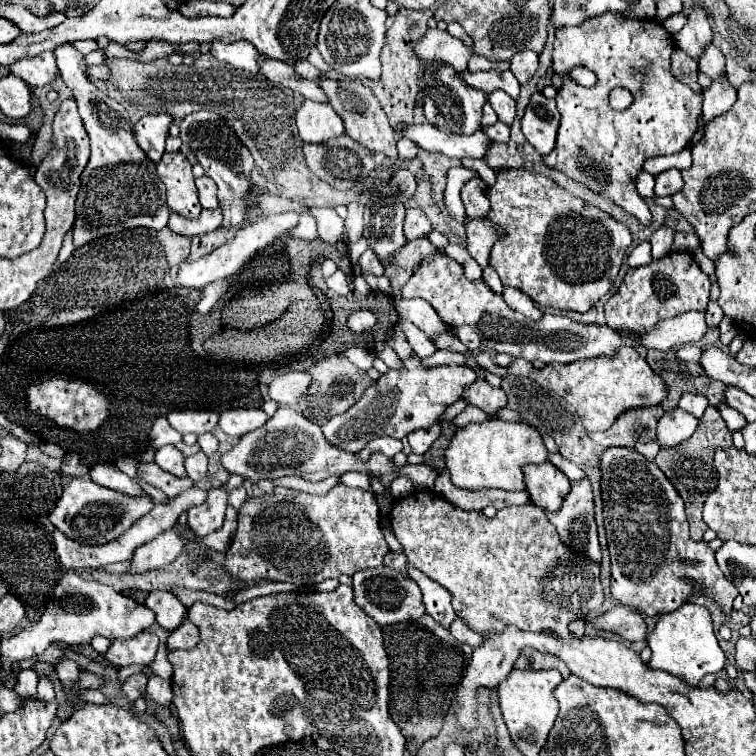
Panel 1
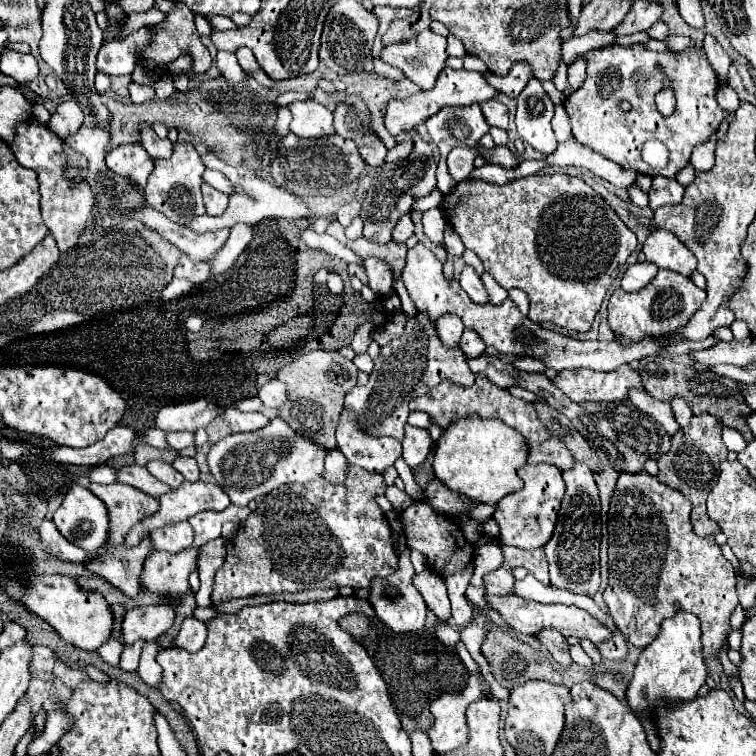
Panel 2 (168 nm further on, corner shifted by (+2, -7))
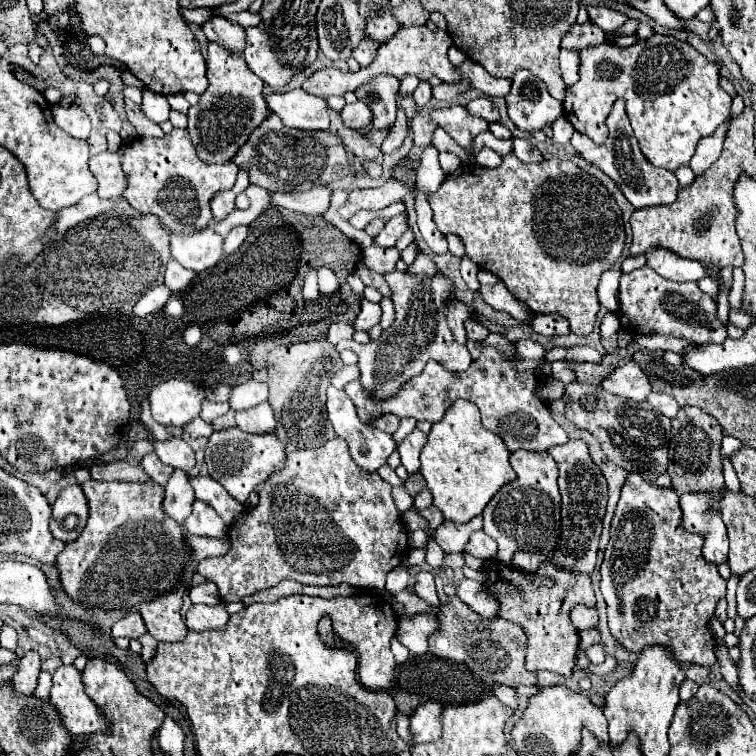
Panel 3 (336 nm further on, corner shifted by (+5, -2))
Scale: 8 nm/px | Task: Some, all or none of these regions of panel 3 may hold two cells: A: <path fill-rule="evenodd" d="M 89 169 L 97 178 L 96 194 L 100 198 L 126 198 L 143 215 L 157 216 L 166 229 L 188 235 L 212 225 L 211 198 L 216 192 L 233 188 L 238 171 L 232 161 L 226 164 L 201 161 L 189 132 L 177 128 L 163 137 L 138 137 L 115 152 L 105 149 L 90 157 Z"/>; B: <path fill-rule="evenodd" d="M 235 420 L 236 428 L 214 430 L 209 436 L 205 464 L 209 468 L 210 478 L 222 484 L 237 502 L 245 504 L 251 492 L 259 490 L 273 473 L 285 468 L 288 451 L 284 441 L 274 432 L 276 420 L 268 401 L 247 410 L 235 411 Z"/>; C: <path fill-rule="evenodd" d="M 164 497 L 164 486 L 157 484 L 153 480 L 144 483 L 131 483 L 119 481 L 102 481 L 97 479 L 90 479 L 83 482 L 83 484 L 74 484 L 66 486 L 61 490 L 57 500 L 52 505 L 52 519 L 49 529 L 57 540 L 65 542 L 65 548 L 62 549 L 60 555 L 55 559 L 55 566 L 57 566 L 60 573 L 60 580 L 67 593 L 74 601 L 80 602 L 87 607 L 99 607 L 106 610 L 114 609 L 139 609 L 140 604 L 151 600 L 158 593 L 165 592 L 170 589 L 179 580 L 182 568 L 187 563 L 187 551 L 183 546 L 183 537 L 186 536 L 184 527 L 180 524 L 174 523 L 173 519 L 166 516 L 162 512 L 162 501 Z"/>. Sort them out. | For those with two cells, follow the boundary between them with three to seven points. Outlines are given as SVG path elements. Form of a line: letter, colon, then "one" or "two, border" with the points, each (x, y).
A: two, border (123, 149), (121, 165), (127, 180), (123, 196)
B: two, border (236, 427), (248, 433), (273, 431)
C: two, border (81, 485), (80, 487), (88, 501), (88, 518), (78, 536), (66, 543)

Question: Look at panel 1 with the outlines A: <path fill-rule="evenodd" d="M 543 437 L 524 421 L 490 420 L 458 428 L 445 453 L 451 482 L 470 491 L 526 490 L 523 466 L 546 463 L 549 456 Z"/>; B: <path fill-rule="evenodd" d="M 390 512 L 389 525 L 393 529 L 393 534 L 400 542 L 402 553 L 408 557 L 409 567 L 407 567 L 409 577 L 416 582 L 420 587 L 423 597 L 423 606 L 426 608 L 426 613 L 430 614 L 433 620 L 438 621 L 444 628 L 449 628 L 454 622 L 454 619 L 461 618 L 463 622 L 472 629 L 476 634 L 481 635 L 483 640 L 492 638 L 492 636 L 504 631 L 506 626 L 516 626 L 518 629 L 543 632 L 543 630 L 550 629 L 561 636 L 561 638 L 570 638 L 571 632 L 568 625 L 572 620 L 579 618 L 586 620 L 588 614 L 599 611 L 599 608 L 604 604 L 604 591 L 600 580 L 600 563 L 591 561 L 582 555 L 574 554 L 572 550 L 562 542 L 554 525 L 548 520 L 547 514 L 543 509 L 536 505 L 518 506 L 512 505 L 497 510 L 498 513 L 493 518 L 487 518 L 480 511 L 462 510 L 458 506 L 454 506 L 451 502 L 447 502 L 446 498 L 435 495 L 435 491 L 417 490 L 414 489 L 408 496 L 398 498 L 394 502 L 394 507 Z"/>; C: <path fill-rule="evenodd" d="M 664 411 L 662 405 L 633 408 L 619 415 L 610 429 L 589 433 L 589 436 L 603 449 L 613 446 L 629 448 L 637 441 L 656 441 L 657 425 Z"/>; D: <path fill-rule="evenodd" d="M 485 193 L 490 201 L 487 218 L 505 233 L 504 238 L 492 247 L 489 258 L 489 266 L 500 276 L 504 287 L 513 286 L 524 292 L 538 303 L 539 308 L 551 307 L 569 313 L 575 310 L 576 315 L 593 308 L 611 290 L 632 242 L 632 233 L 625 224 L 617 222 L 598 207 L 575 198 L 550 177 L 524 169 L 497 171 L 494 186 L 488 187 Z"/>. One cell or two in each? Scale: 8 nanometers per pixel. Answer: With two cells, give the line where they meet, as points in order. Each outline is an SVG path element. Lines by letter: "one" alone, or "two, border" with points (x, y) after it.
A: one
B: two, border (409, 565), (413, 565), (431, 579), (437, 581), (451, 595), (450, 603), (456, 617)
C: one
D: one

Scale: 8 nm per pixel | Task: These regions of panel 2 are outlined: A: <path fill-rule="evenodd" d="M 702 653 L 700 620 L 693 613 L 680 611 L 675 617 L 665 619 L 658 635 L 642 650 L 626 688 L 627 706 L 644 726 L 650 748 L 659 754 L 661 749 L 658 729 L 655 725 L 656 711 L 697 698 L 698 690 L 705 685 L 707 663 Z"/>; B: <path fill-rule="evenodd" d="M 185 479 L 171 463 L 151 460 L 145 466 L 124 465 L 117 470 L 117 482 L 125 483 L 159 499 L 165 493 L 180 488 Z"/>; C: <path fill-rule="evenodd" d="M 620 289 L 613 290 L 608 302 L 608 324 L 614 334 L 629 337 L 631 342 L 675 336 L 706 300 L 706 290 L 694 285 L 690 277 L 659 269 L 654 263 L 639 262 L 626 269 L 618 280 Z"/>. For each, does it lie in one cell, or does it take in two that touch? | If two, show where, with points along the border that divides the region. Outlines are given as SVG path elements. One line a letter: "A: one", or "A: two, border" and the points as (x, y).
A: one
B: two, border (145, 466), (154, 476), (171, 489)
C: two, border (659, 269), (638, 290), (628, 291), (620, 288)

